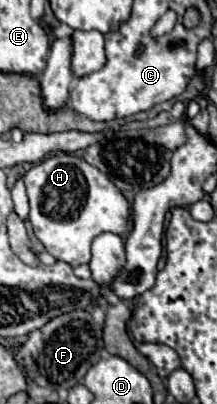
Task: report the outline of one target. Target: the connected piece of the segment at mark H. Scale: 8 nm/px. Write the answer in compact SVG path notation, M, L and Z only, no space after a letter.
M56 153L36 163L26 175L24 185L30 199L30 217L34 235L54 259L72 267L90 261L90 243L104 231L122 235L128 225L130 205L124 195L82 157L72 153Z

